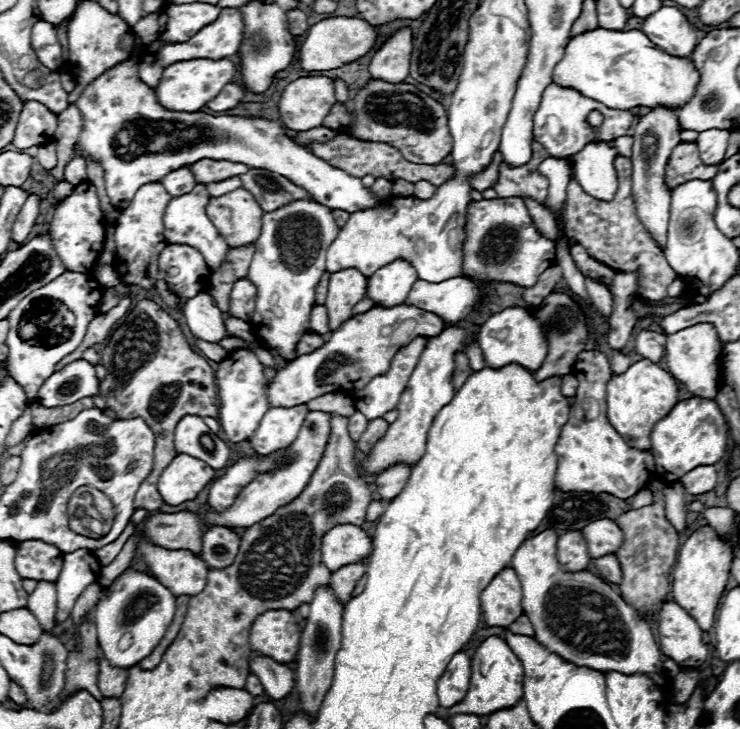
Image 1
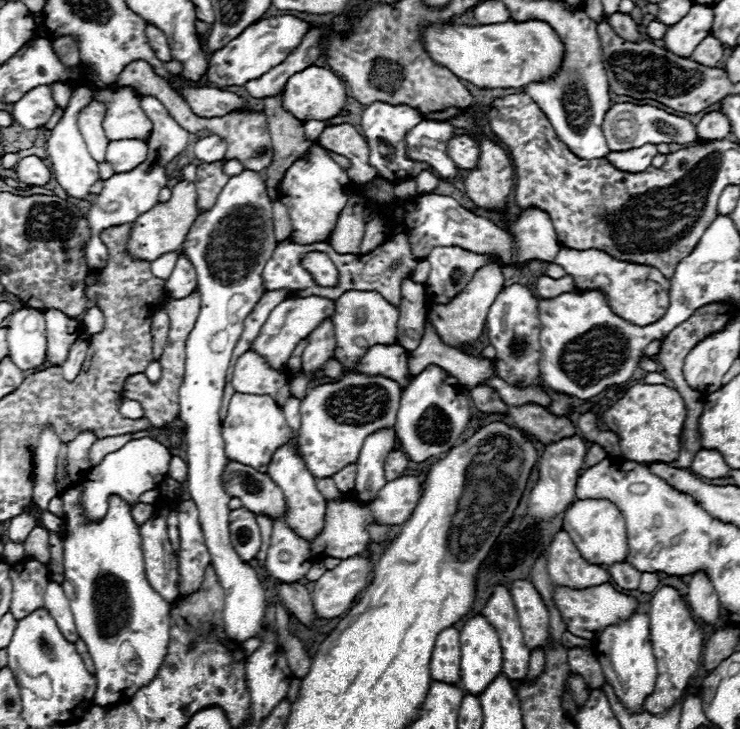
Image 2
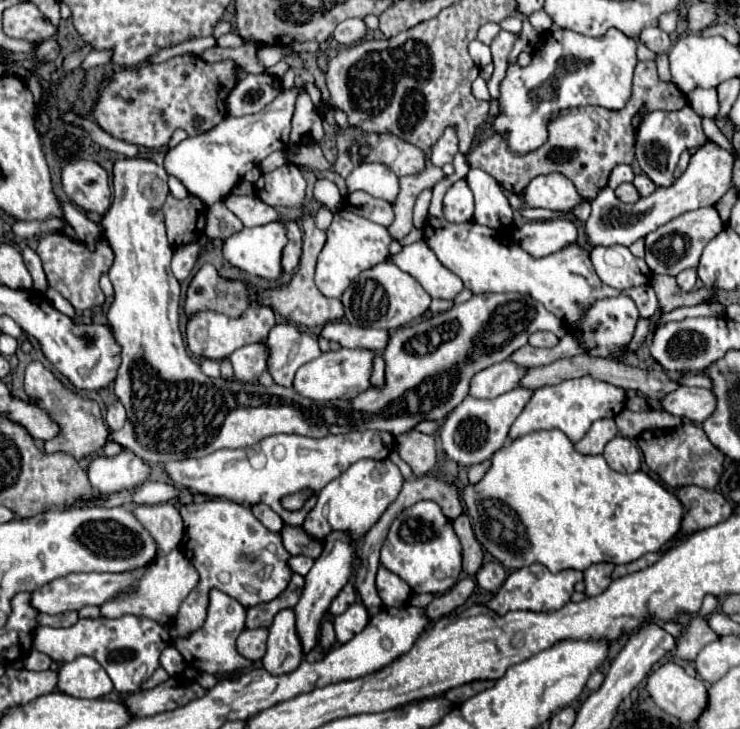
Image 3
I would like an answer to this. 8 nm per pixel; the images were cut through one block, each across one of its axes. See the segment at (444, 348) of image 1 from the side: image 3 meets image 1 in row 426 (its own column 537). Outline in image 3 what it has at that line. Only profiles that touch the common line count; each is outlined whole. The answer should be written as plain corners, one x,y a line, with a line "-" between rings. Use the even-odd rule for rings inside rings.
592,376
564,380
554,386
536,388
530,402
522,410
522,414
514,420
510,428
510,438
520,438
534,430
562,430
572,442
578,442
596,420
616,418
626,406
626,392
614,384
594,380

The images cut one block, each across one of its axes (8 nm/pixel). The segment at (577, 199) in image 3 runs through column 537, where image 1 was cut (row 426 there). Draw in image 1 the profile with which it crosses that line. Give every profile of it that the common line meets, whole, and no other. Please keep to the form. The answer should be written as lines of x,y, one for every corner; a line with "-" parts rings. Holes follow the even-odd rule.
184,416
174,432
176,450
184,450
186,454
204,460
214,470
226,468
230,460
230,450
226,442
222,442
200,416

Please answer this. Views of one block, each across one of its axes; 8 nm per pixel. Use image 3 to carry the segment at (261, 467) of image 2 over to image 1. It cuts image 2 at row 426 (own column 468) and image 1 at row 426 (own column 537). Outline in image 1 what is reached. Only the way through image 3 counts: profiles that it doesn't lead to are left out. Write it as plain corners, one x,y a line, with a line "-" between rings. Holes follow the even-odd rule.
304,404
292,408
270,408
260,420
260,426
248,438
250,446
262,456
290,446
296,440
306,414
308,408

